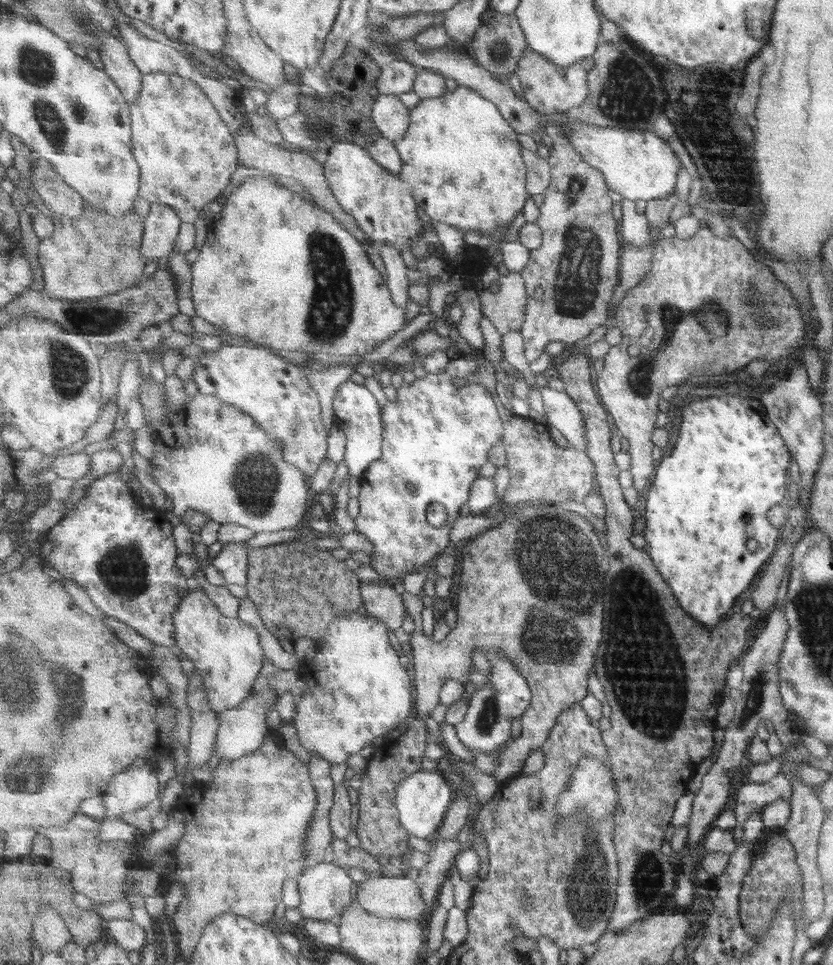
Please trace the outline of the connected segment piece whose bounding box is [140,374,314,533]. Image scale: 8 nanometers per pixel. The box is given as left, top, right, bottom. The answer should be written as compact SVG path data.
M141 374L142 384L140 389L140 403L142 404L146 425L150 424L150 431L152 431L152 441L155 444L155 451L157 451L156 457L151 462L154 469L155 477L162 486L162 490L166 491L166 496L172 501L174 506L173 512L176 513L180 519L186 517L187 512L192 510L198 510L202 514L206 514L212 521L222 522L222 524L240 524L242 527L247 527L256 533L259 532L280 532L281 530L297 530L302 523L304 523L304 517L308 515L308 503L312 503L314 494L310 488L310 480L308 476L304 474L303 470L300 470L299 466L294 466L291 462L285 458L285 450L283 450L283 442L277 440L275 436L267 433L267 430L263 429L263 426L256 422L256 419L247 412L244 412L242 408L233 406L233 404L227 404L223 402L222 398L218 398L215 394L205 394L204 392L197 392L194 396L191 394L188 396L186 409L170 409L171 398L167 394L166 383L160 385L153 378L143 379Z

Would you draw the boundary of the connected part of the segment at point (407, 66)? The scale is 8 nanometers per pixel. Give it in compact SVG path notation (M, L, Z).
M403 59L388 63L382 70L377 82L380 94L399 96L414 91L421 69Z

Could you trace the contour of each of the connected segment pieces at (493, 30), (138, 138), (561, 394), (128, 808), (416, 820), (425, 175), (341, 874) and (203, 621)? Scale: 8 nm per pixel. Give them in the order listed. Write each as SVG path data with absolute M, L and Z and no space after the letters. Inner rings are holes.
M490 10L483 17L482 26L478 29L473 40L474 57L476 60L488 70L490 73L498 76L504 84L509 84L512 74L519 71L519 64L523 61L524 52L530 48L526 34L522 30L519 18L514 16L502 16L496 10ZM504 24L508 24L508 30L502 28Z
M172 73L144 75L142 97L131 105L131 113L135 154L143 170L139 196L151 203L174 206L184 223L196 224L205 208L232 184L232 177L239 169L239 144L232 136L232 130L222 120L204 87L192 79Z
M551 384L542 389L547 414L545 418L558 430L561 430L576 450L589 453L588 431L586 419L579 404L566 391L559 391Z
M144 766L144 768L128 768L122 774L114 776L112 786L102 796L107 808L107 816L121 818L129 812L144 809L150 802L156 802L156 776L153 766Z
M423 770L416 772L398 787L397 803L403 825L411 835L432 843L438 840L438 834L443 828L454 799L455 787L449 787L444 776L434 772L429 773Z
M460 85L445 96L421 99L411 110L411 115L410 130L396 143L404 162L400 176L412 187L419 206L430 218L447 222L464 233L481 230L490 234L514 222L532 194L528 188L528 167L524 162L520 134L499 106L484 95Z
M332 860L308 865L302 876L298 877L300 892L302 893L302 906L300 911L304 919L331 920L341 925L344 913L358 899L358 883L349 873L349 868L333 864Z
M204 589L190 590L175 614L176 642L205 678L205 688L218 715L239 707L252 694L266 657L258 630L242 617L226 616Z

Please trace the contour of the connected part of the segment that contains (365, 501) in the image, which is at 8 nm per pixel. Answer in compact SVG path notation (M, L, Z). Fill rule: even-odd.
M461 355L458 359L452 359L443 373L429 373L416 382L402 384L397 389L397 401L390 401L383 407L383 457L373 462L360 478L361 514L355 520L357 531L368 536L370 542L376 545L376 553L371 558L371 569L377 571L380 576L404 578L410 573L431 566L444 552L451 549L454 544L452 531L462 512L468 510L472 487L480 478L480 470L491 462L491 450L503 442L503 414L486 382L470 383L462 388L454 384L456 378L476 374L480 367L481 364L472 356ZM436 502L447 510L447 520L441 528L434 528L428 522L428 510Z

